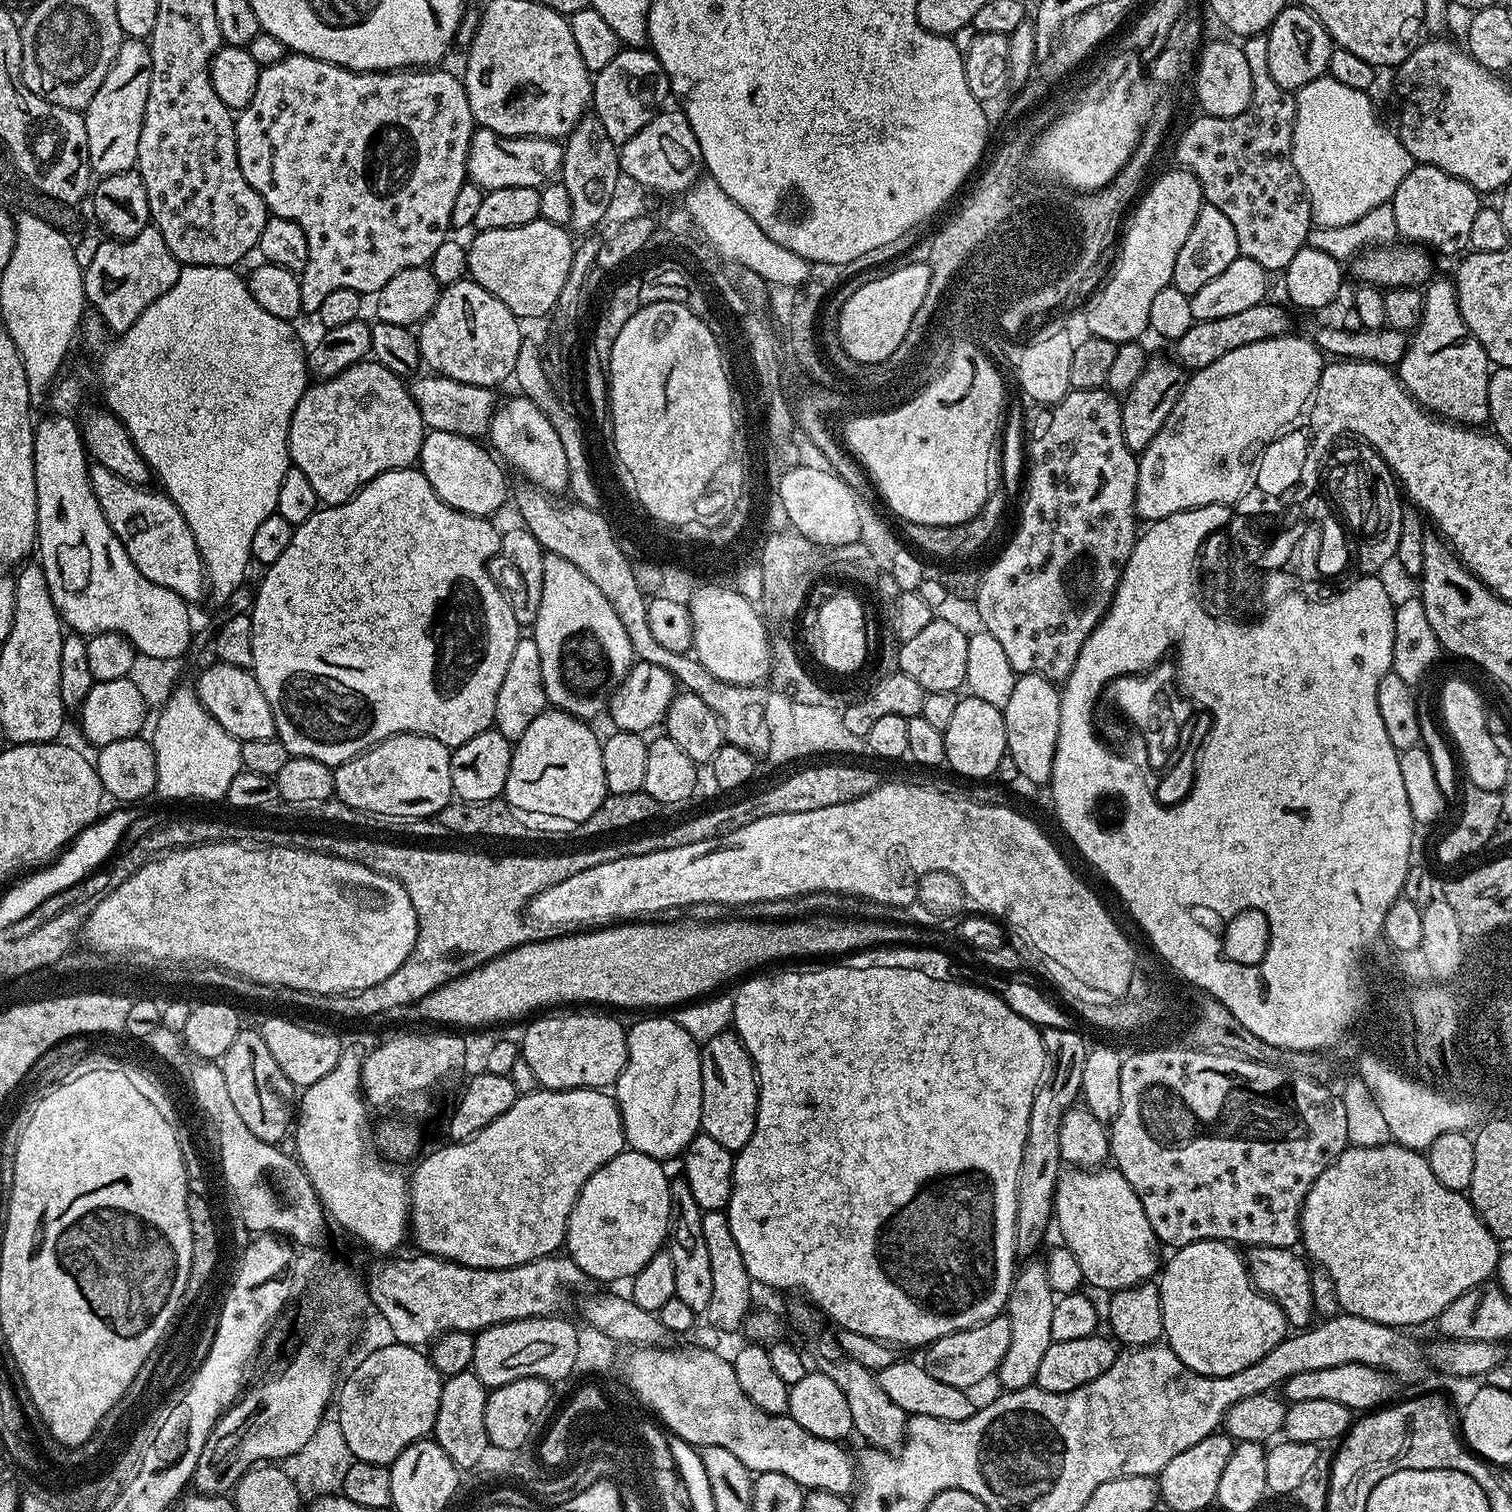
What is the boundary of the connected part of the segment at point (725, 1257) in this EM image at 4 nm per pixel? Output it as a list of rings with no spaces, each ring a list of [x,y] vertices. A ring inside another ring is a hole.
[[[705,1211],[702,1218],[702,1234],[706,1238],[706,1250],[710,1253],[710,1270],[714,1277],[706,1319],[720,1332],[739,1333],[753,1307],[751,1304],[754,1281],[746,1270],[746,1262],[742,1262],[742,1250],[738,1250],[738,1242],[734,1242],[734,1234],[730,1234],[727,1211]]]

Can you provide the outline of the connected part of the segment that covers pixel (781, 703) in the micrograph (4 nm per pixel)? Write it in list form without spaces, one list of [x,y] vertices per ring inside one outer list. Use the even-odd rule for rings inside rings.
[[[771,691],[766,704],[766,726],[770,731],[767,759],[776,764],[794,762],[824,752],[844,752],[863,747],[863,739],[850,735],[840,723],[837,711],[826,711],[820,706],[803,705],[788,699],[784,694]]]

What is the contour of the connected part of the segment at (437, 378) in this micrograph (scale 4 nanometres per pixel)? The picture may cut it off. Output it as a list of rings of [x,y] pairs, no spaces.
[[[420,374],[411,381],[410,391],[424,419],[425,429],[433,432],[453,432],[459,436],[480,438],[492,427],[492,415],[496,413],[496,392],[477,384],[467,384],[439,374]]]

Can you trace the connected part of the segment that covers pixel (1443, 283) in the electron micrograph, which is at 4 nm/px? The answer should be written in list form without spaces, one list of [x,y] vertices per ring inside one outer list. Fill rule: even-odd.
[[[1433,279],[1423,289],[1424,309],[1421,320],[1411,333],[1406,354],[1398,365],[1398,375],[1404,389],[1416,399],[1423,408],[1428,409],[1433,416],[1453,421],[1465,426],[1484,426],[1488,418],[1488,378],[1490,361],[1486,350],[1474,338],[1474,334],[1466,326],[1456,301],[1456,285],[1451,279]]]

